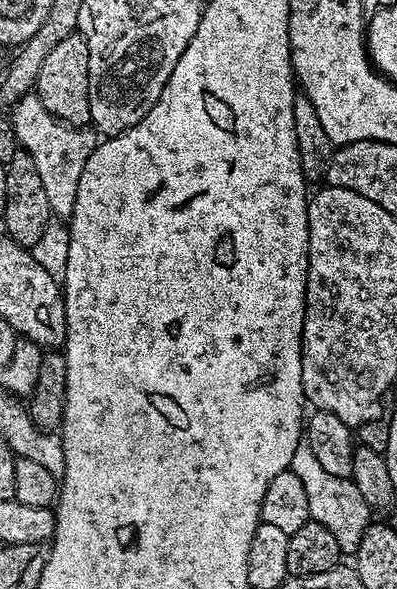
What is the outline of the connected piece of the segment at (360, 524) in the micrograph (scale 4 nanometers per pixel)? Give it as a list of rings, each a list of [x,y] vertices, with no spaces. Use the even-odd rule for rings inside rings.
[[[300,442],[298,449],[294,449],[292,458],[292,472],[302,481],[306,489],[306,501],[310,501],[310,520],[318,525],[326,525],[338,540],[338,549],[345,556],[355,556],[362,533],[366,533],[368,524],[373,518],[373,508],[368,506],[366,497],[358,493],[358,485],[354,485],[351,478],[343,479],[334,477],[322,469],[322,464],[318,462],[318,457],[310,453],[307,442]]]

